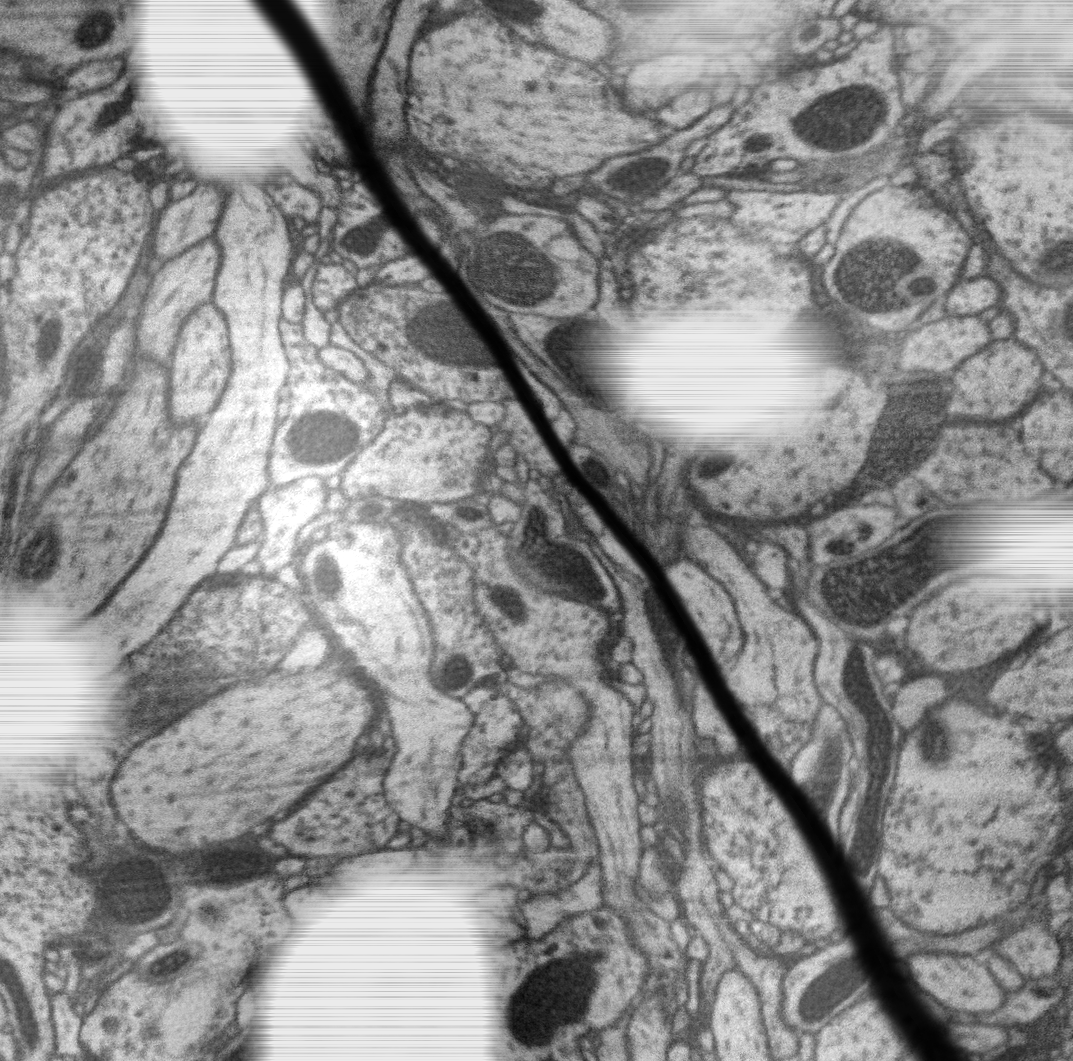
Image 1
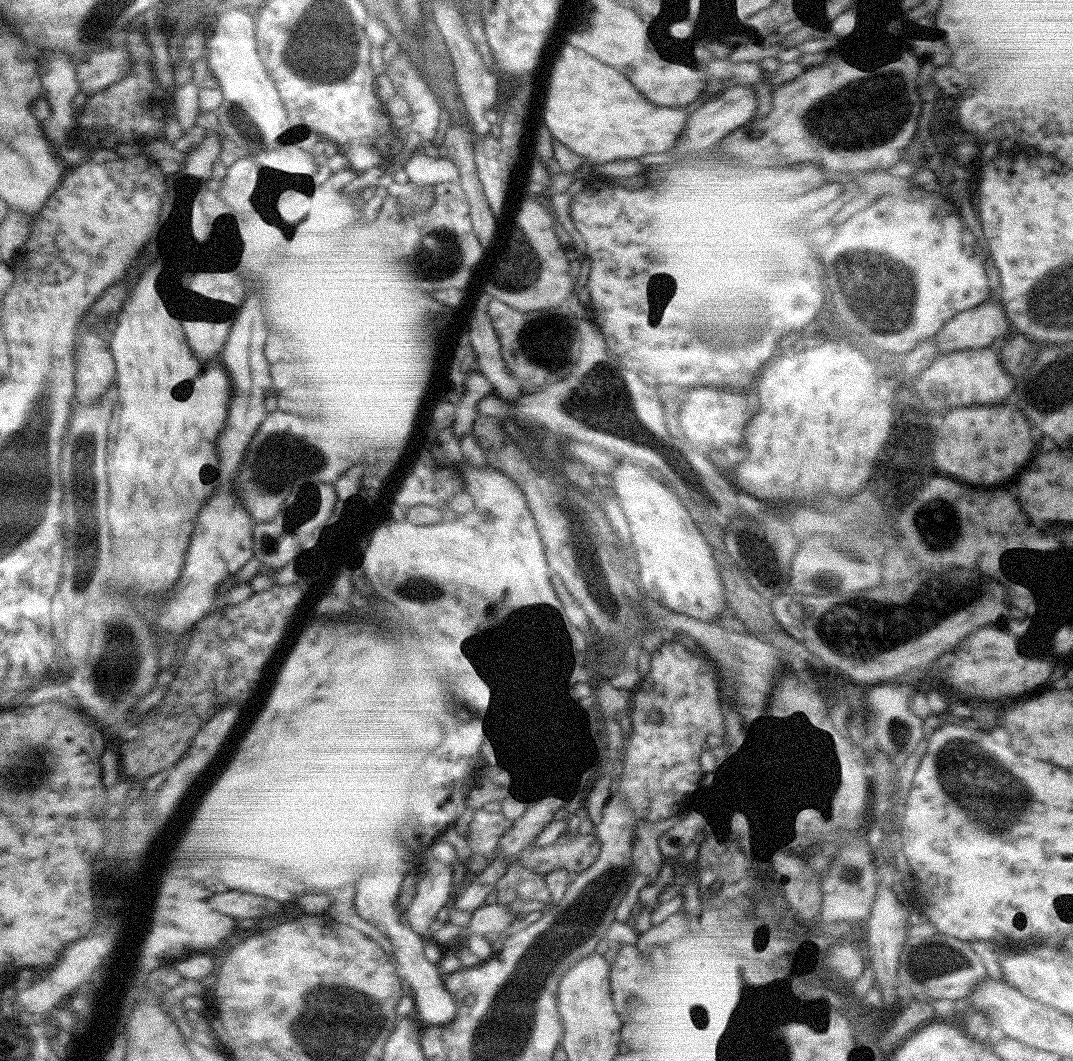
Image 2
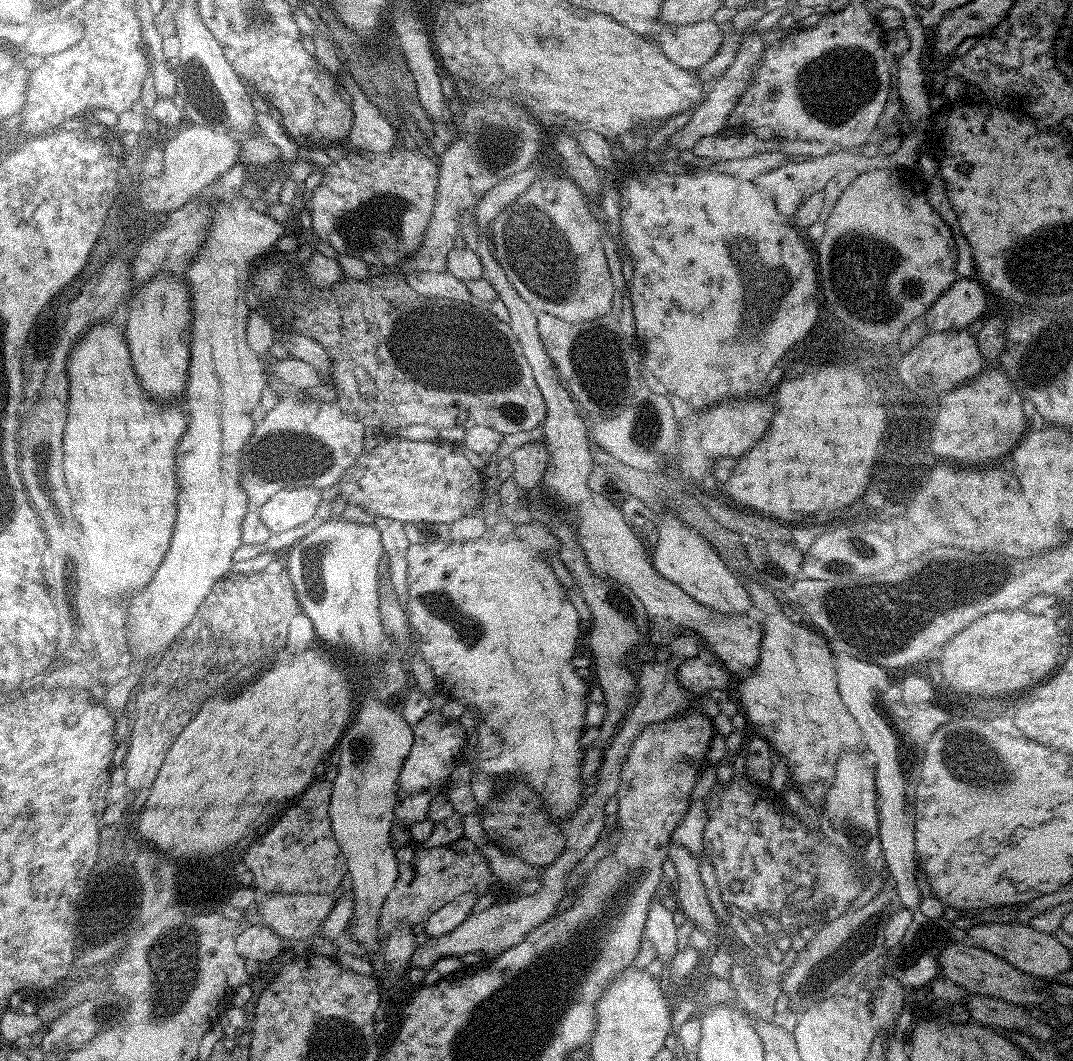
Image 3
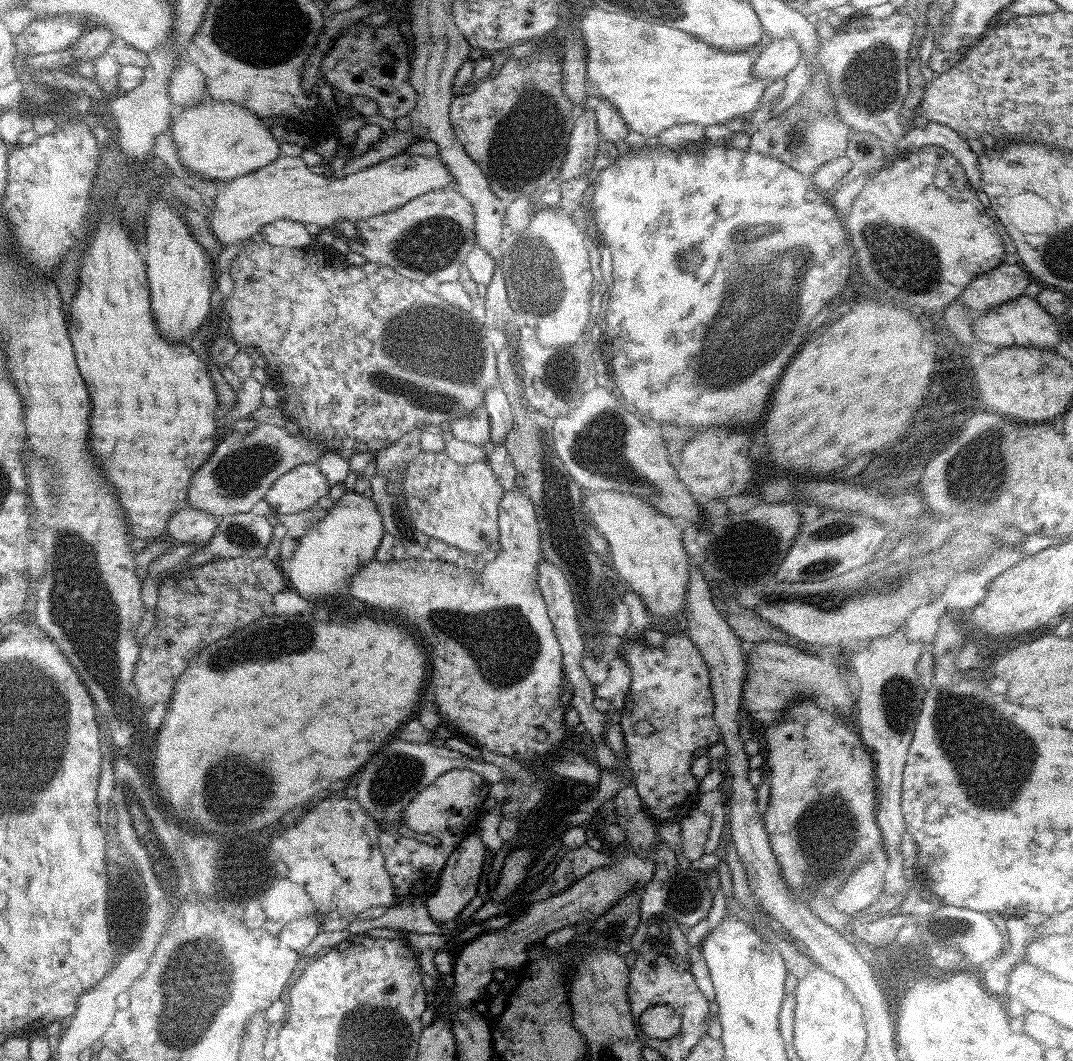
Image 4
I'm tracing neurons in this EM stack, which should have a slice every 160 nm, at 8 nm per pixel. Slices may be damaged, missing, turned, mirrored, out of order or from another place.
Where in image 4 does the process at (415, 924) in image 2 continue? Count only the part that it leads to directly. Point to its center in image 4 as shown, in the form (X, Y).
(458, 884)

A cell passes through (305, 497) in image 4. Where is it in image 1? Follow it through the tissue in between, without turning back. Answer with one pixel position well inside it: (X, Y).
(289, 509)

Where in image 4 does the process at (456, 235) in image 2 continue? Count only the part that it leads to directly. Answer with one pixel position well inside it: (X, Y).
(425, 242)

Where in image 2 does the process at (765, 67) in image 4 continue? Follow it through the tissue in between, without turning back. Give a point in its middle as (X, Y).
(725, 113)

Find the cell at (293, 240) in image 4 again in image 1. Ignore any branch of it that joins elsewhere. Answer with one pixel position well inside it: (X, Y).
(256, 243)

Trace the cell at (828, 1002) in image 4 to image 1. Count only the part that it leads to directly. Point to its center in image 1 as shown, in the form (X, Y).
(864, 1043)

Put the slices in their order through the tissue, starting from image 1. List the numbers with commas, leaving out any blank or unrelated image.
1, 3, 2, 4

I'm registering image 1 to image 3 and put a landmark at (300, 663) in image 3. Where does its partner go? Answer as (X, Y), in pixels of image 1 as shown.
(314, 662)

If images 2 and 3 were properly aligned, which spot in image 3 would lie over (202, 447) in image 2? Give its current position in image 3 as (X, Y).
(170, 453)

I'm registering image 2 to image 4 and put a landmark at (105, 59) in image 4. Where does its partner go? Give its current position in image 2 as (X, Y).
(178, 81)

